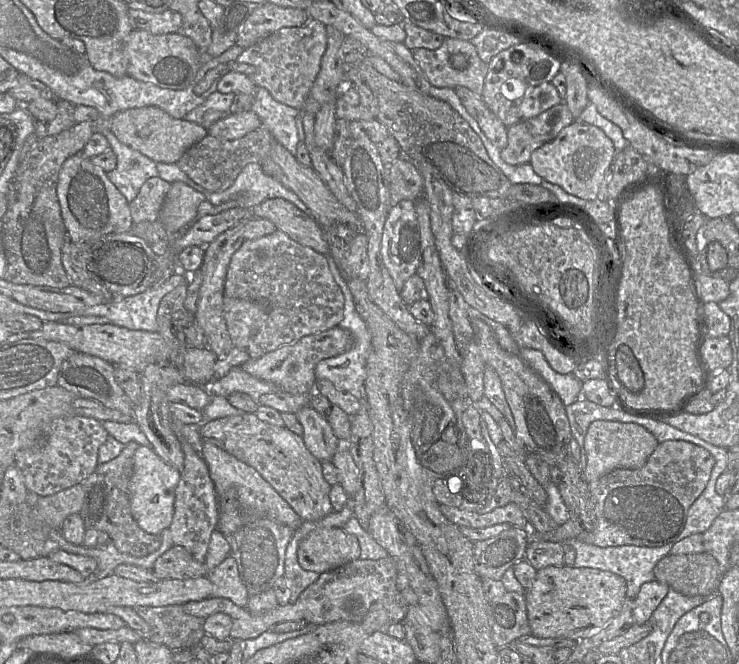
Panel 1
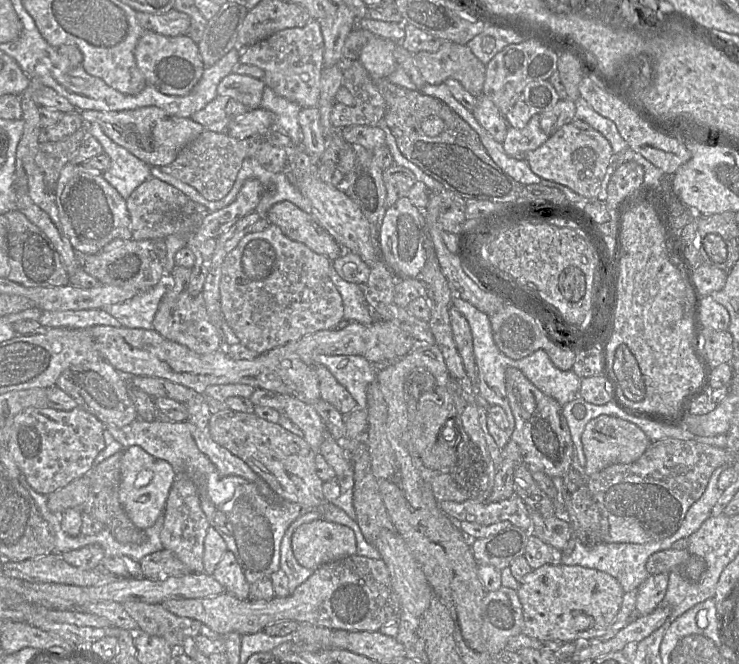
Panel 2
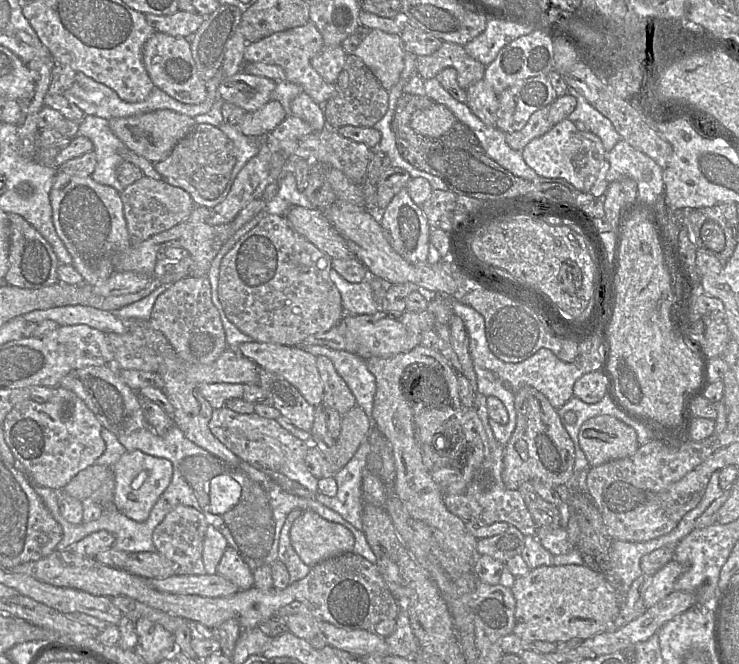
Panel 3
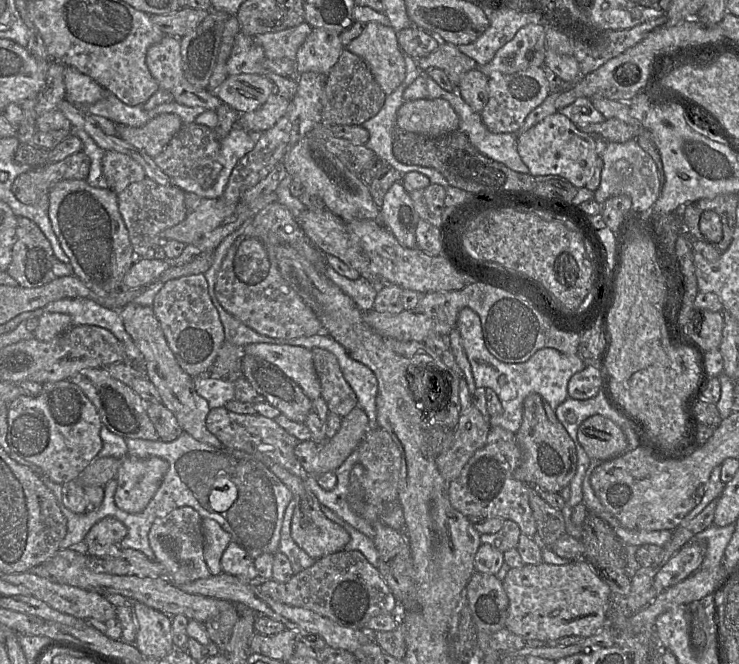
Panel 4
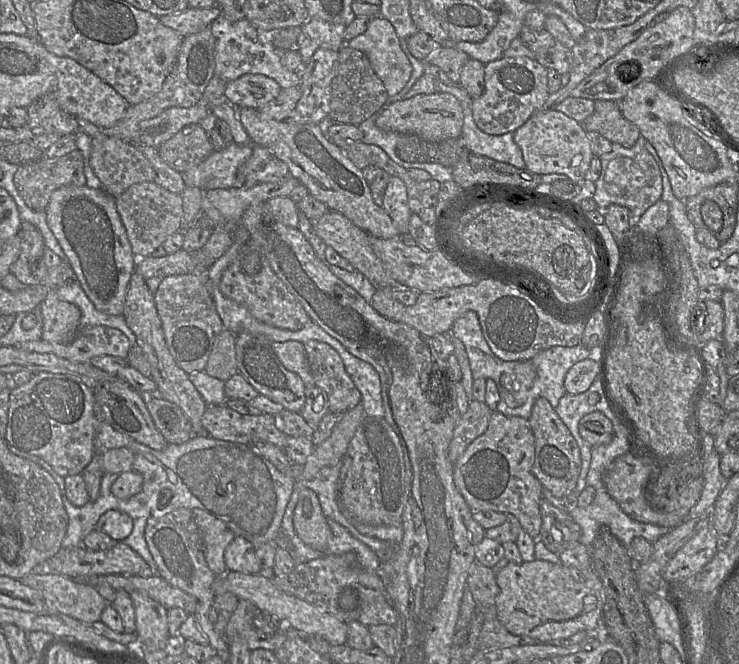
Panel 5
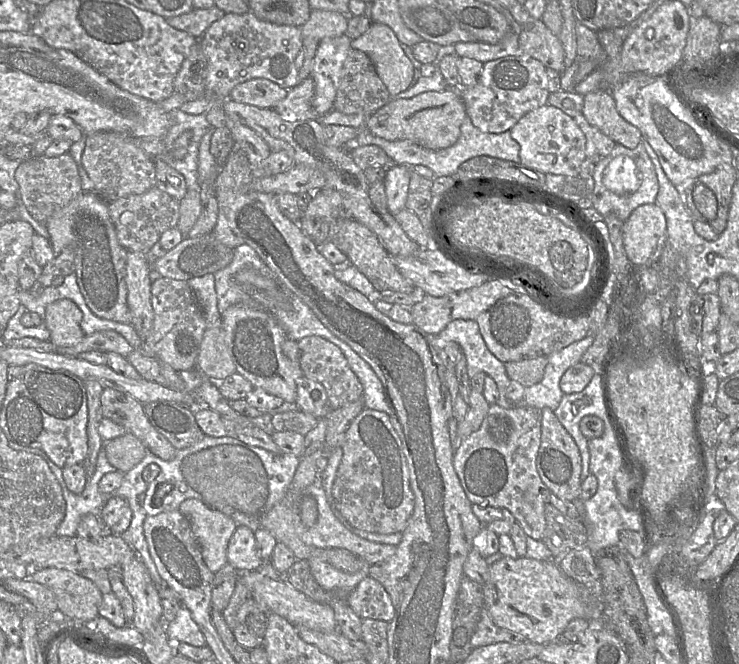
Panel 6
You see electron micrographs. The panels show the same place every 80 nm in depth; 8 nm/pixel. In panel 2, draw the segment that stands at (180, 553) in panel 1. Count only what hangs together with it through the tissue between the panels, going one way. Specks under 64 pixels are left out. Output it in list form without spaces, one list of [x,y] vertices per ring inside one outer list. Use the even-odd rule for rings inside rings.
[[[163,549],[143,557],[139,564],[145,578],[168,578],[191,573],[170,550]]]

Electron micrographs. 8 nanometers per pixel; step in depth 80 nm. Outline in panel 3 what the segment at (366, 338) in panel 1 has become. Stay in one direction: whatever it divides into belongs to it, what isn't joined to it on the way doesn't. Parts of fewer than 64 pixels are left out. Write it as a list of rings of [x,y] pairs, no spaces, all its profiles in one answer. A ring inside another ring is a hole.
[[[333,268],[330,269],[329,276],[341,295],[344,314],[371,315],[380,310],[368,280],[349,282]],[[301,343],[294,347],[301,347],[316,357],[321,355],[329,358],[337,373],[354,395],[356,405],[361,407],[372,421],[376,380],[374,375],[368,370],[364,359],[350,352],[334,350],[325,346]]]

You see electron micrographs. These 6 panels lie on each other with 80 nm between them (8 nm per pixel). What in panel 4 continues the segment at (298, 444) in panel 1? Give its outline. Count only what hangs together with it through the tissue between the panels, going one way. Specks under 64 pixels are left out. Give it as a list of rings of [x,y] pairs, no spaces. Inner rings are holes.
[[[224,406],[210,409],[206,417],[206,427],[223,446],[244,451],[268,468],[273,464],[278,464],[302,480],[309,476],[294,454],[294,449],[300,441],[279,426],[274,419],[264,417],[258,413],[234,413]]]

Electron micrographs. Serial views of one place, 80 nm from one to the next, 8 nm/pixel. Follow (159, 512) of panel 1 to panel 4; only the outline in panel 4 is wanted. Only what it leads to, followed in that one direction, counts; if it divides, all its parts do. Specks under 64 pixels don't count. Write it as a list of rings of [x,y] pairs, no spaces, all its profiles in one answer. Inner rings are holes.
[[[124,457],[115,478],[114,501],[117,507],[131,514],[142,512],[160,487],[168,469],[169,463],[158,457]]]

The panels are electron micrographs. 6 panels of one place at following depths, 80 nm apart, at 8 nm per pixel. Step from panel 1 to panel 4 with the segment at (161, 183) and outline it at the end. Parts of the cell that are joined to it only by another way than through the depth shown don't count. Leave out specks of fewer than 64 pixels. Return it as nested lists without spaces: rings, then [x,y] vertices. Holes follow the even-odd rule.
[[[147,177],[130,184],[117,195],[119,212],[128,230],[136,259],[153,258],[153,252],[162,246],[161,233],[178,225],[188,215],[182,189],[173,185],[160,185]]]

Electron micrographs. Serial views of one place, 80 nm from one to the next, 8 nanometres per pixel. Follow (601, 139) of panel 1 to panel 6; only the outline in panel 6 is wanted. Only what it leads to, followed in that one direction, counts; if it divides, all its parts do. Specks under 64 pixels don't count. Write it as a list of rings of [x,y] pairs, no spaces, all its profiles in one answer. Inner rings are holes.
[[[545,104],[523,115],[510,129],[510,135],[519,145],[519,163],[525,167],[535,169],[546,174],[564,175],[566,177],[578,177],[580,166],[586,159],[586,138],[576,124],[574,118],[568,116],[560,109]]]

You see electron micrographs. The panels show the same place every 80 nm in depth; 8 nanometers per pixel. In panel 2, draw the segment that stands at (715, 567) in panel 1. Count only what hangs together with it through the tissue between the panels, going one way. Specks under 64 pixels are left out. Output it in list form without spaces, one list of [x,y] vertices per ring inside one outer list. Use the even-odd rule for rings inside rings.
[[[670,548],[650,555],[645,567],[649,575],[669,574],[672,570],[678,570],[687,580],[697,582],[706,570],[706,563],[688,550]]]

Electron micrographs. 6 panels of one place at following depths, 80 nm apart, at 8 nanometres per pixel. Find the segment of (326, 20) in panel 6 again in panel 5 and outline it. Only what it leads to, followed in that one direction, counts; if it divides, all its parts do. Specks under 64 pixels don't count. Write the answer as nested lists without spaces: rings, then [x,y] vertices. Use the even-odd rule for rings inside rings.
[[[311,17],[302,25],[297,45],[293,49],[299,50],[303,64],[307,63],[319,48],[339,51],[345,44],[345,29],[345,25]]]

